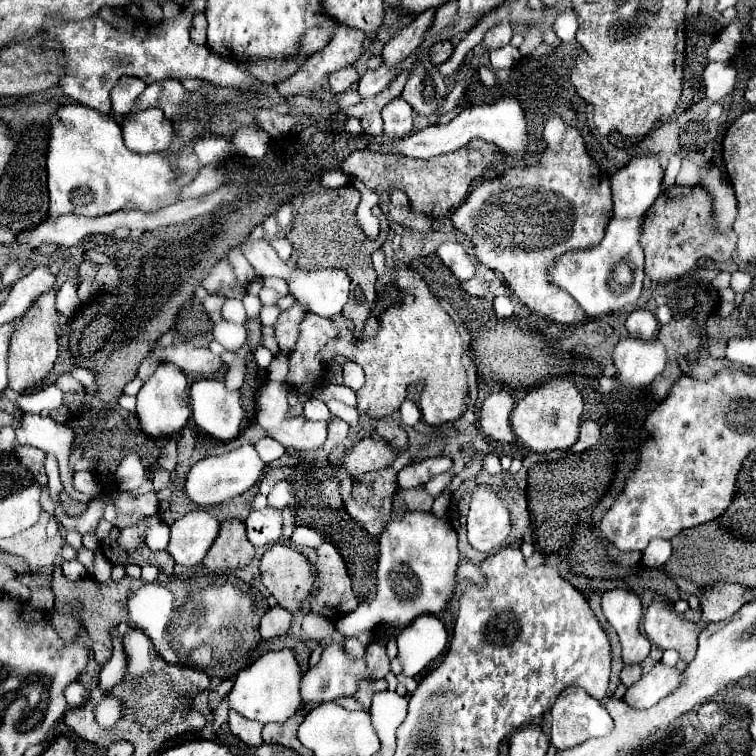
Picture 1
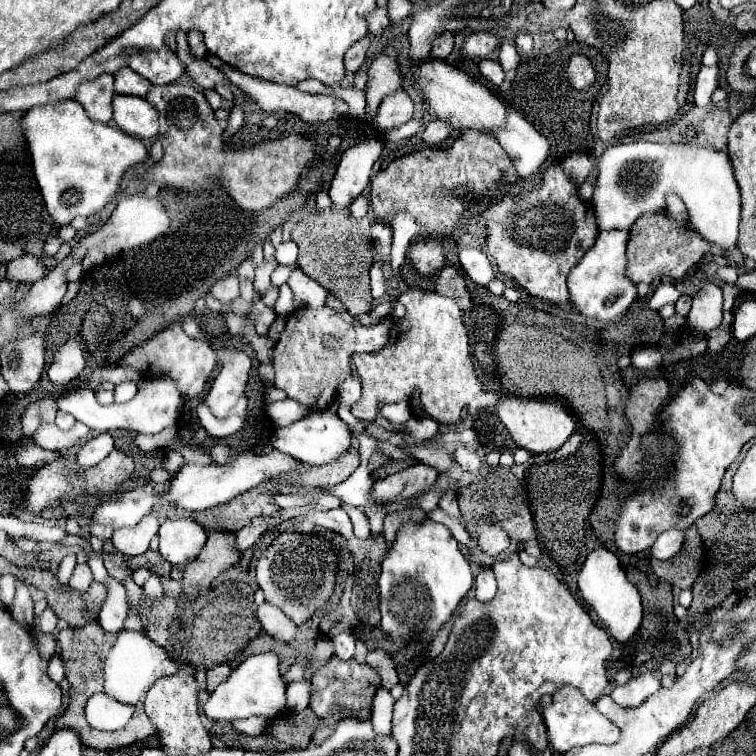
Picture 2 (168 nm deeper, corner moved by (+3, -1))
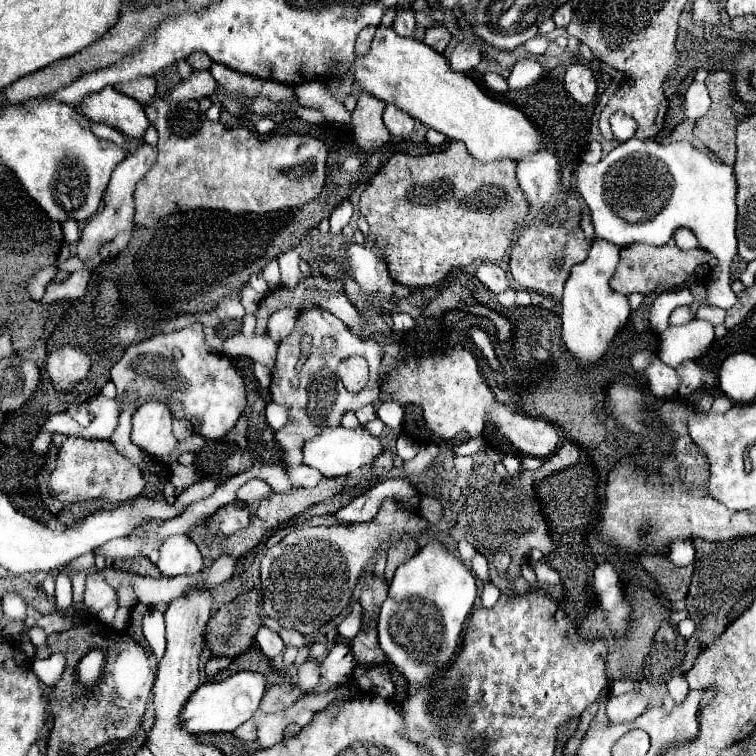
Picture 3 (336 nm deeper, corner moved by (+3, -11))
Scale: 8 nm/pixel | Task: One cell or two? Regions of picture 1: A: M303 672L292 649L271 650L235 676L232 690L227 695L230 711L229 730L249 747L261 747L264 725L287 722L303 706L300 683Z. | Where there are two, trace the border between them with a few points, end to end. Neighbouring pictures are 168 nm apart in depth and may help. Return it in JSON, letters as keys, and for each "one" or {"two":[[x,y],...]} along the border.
{"A":{"two":[[230,710],[233,709],[243,716],[264,724]]}}

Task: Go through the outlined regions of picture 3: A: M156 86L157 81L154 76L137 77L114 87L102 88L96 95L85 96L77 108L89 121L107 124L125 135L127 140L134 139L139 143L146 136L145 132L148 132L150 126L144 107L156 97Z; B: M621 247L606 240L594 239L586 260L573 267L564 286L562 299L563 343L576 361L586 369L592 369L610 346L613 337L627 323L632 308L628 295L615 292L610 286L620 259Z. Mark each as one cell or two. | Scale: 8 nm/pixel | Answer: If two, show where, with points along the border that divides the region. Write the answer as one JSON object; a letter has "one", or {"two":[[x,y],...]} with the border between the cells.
{"A":{"two":[[113,88],[133,97],[144,106]]},"B":"one"}

